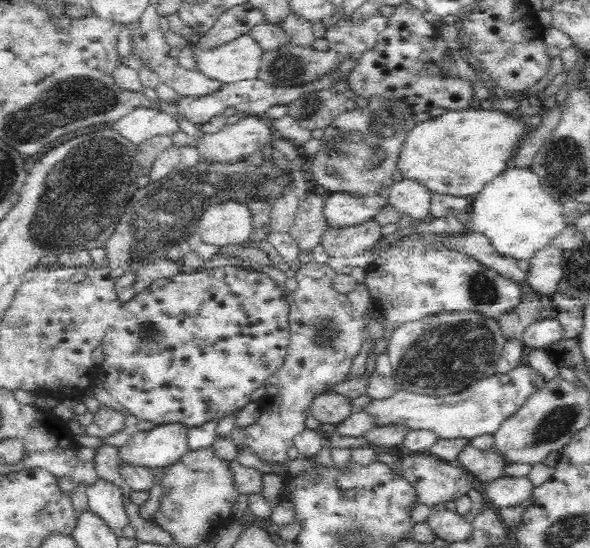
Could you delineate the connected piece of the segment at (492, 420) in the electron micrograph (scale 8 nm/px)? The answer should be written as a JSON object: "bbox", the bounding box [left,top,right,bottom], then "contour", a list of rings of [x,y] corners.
{"bbox":[354,366,546,441],"contour":[[[530,366],[516,367],[512,369],[510,373],[506,374],[494,374],[474,383],[466,391],[454,393],[448,396],[435,397],[430,395],[414,394],[408,391],[402,390],[401,388],[397,393],[383,399],[372,399],[368,405],[360,407],[359,409],[354,408],[354,413],[364,413],[369,417],[373,428],[386,427],[394,425],[395,427],[402,427],[407,431],[410,430],[426,430],[430,431],[437,439],[464,439],[470,441],[474,437],[480,435],[492,435],[500,428],[500,425],[515,413],[532,397],[534,393],[546,389],[546,378],[540,372],[536,372],[534,368]]]}

